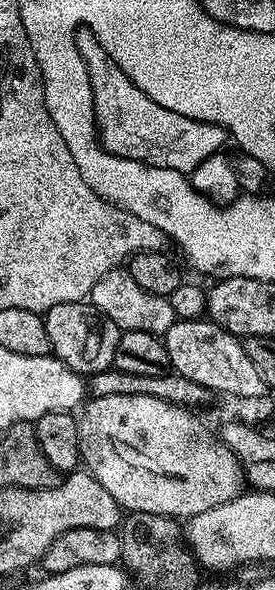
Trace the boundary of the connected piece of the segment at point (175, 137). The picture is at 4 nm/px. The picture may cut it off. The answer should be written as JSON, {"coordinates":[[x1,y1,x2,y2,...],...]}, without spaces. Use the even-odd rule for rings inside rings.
{"coordinates":[[75,20,75,24,71,24,71,28,67,28,67,32,71,32,71,44,75,44,75,56,79,56,79,64,87,64,89,108,95,118,91,124,91,140,95,140,95,148,99,148,99,152,103,152,103,156,111,156,111,160,127,160,127,164,139,164,139,168,151,168,151,172,175,172,175,176,179,176,179,180,183,180,183,184,189,185,189,190,193,194,197,194,199,200,203,200,203,204,207,204,207,208,215,208,215,212,220,214,231,212,231,208,235,208,235,204,247,204,247,200,259,200,259,196,227,196,227,188,223,188,223,184,227,184,227,172,239,172,239,188,243,188,243,184,247,184,247,180,243,180,245,162,249,157,255,156,255,152,251,152,251,148,247,148,247,144,243,144,243,140,239,140,239,136,235,136,235,128,231,128,231,124,219,124,219,120,203,120,203,116,191,116,191,112,175,112,175,108,167,108,167,104,160,106,159,100,155,100,155,96,151,96,151,92,147,92,147,88,143,88,143,84,139,84,139,80,127,79,123,64,119,64,119,60,115,60,115,56,111,56,111,48,107,48,107,44,103,44,103,36,99,36,99,32,95,32,95,28,91,28,91,24,87,24,87,20],[122,128,127,128,127,140,115,140,115,135]]}

